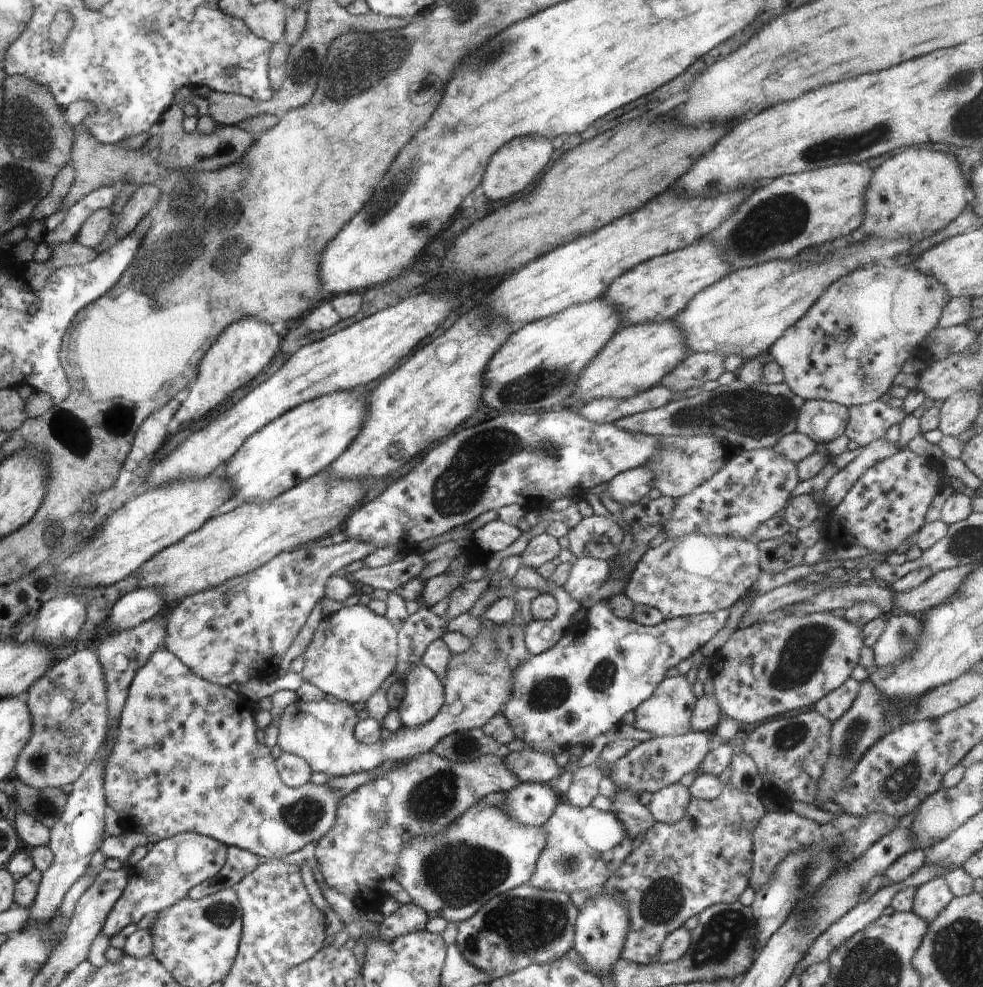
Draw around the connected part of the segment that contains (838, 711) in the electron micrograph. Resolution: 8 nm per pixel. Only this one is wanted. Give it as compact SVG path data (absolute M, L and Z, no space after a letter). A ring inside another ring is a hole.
M851 676L836 690L827 693L814 708L831 723L837 721L852 705L859 693L861 683Z

